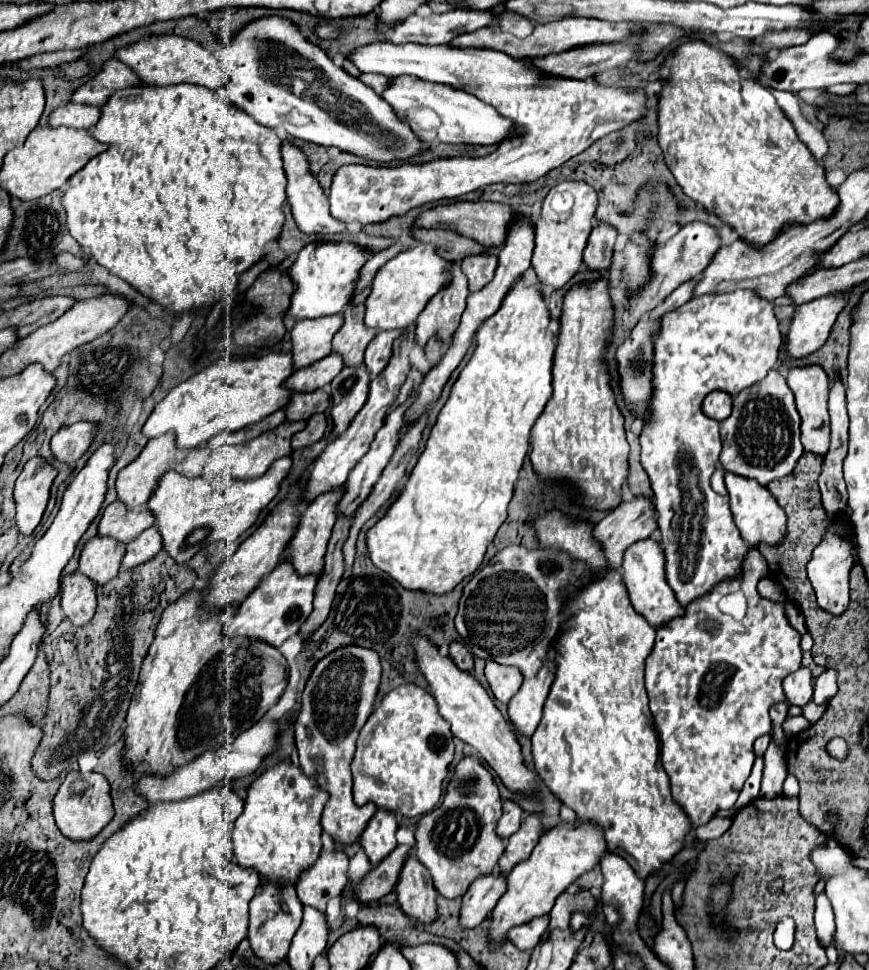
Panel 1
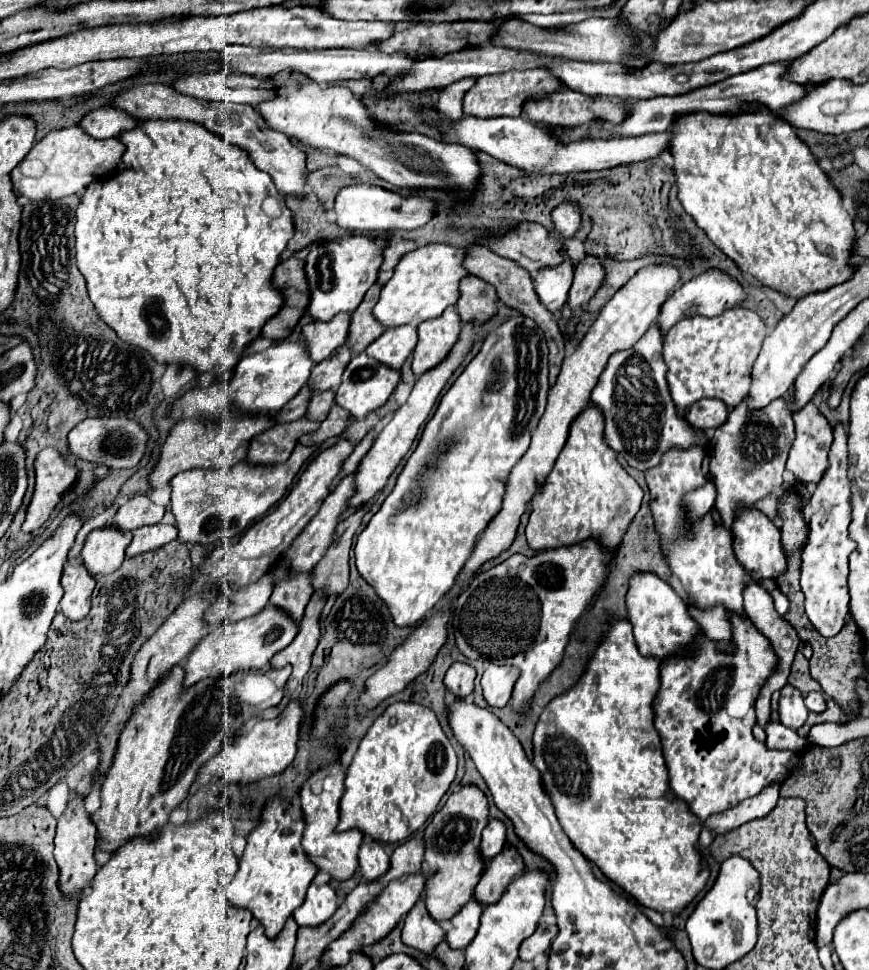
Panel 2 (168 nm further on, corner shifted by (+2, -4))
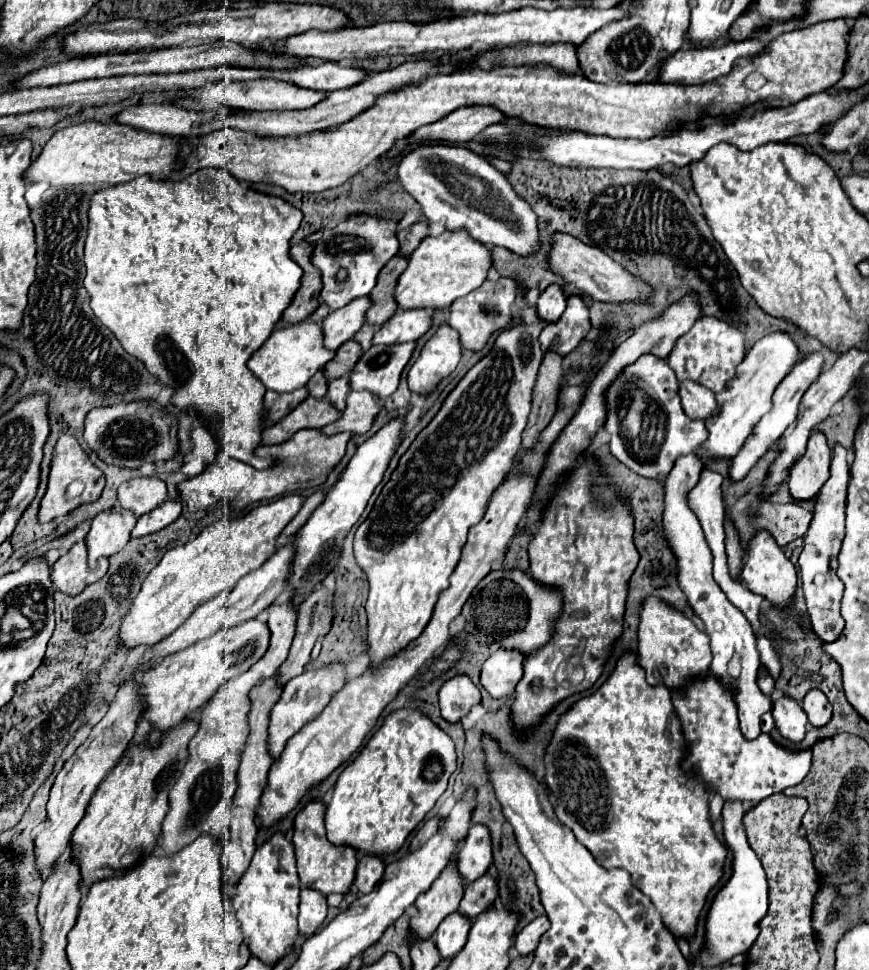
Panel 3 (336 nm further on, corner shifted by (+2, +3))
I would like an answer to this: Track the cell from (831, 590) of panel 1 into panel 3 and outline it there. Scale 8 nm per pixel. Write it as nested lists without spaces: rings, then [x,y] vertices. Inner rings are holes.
[[[835,446],[833,460],[831,460],[831,478],[825,482],[817,496],[815,514],[805,534],[805,546],[799,556],[801,566],[801,586],[807,602],[807,612],[811,618],[813,632],[823,642],[835,642],[841,636],[845,626],[839,614],[839,602],[843,596],[843,582],[837,576],[837,554],[841,550],[841,542],[845,538],[845,496],[847,496],[847,482],[849,482],[849,466],[847,466],[847,450],[843,446]]]

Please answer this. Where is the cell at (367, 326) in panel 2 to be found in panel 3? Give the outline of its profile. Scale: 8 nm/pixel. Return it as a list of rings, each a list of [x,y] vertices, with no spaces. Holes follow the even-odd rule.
[[[395,256],[391,258],[385,268],[379,274],[377,286],[371,292],[371,308],[367,312],[367,322],[381,326],[385,324],[397,310],[395,298],[393,298],[393,290],[395,290],[395,280],[399,280],[399,276],[403,274],[403,268],[407,268],[407,260],[409,256]]]

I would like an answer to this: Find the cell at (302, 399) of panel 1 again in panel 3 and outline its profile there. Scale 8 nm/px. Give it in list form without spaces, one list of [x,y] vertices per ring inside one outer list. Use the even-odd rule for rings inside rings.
[[[345,376],[343,378],[337,378],[337,380],[333,380],[333,382],[329,382],[329,400],[339,408],[339,410],[343,410],[345,408],[345,394],[349,394],[349,384],[347,384],[347,380],[345,380]]]

